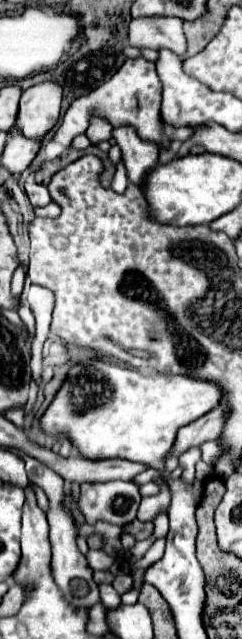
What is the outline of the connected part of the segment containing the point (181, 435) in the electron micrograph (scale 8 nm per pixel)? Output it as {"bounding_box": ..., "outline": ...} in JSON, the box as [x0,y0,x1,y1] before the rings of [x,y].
{"bounding_box":[165,405,225,459],"outline":[[[221,405],[221,407],[215,407],[213,411],[205,413],[203,417],[195,419],[193,423],[181,427],[177,437],[175,437],[175,443],[173,443],[171,451],[165,455],[165,459],[179,457],[191,447],[199,447],[205,441],[217,439],[219,433],[221,433],[223,421],[225,421],[225,407]]]}

